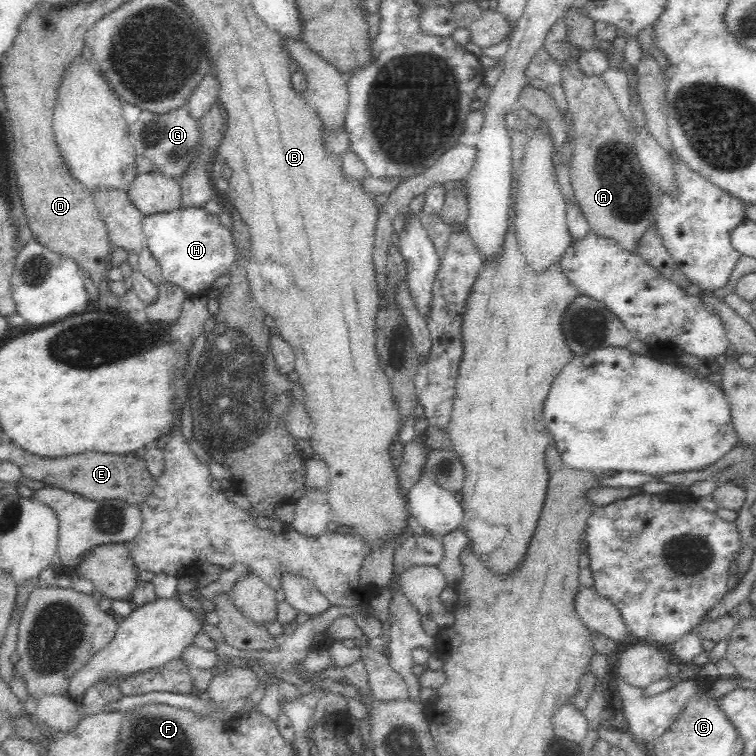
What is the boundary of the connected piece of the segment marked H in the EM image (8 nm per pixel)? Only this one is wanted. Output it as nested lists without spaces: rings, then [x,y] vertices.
[[[183,206],[170,212],[145,216],[142,222],[147,248],[158,262],[165,282],[179,288],[188,296],[206,294],[213,283],[228,273],[237,259],[233,234],[224,227],[217,214],[206,211],[204,206]]]

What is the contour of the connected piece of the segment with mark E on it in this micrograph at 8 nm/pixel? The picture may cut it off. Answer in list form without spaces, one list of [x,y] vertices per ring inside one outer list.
[[[12,443],[12,464],[20,467],[21,476],[38,480],[44,487],[59,488],[64,492],[73,492],[88,500],[121,500],[128,506],[140,506],[146,502],[157,479],[150,474],[144,456],[136,451],[125,455],[103,452],[83,452],[62,458],[40,458],[18,448]]]

